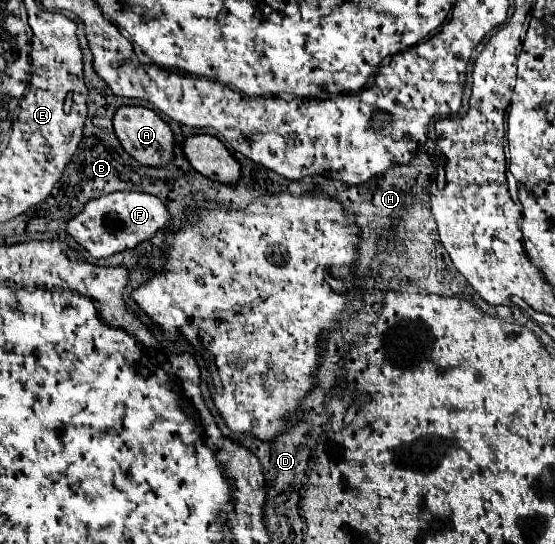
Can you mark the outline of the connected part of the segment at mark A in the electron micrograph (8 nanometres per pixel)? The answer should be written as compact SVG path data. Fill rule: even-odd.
M121 106L113 116L113 128L115 128L115 134L121 142L121 146L125 148L125 152L129 156L133 156L139 164L163 168L165 164L173 162L175 136L171 132L169 124L159 114L155 114L153 110L143 108L143 106Z

